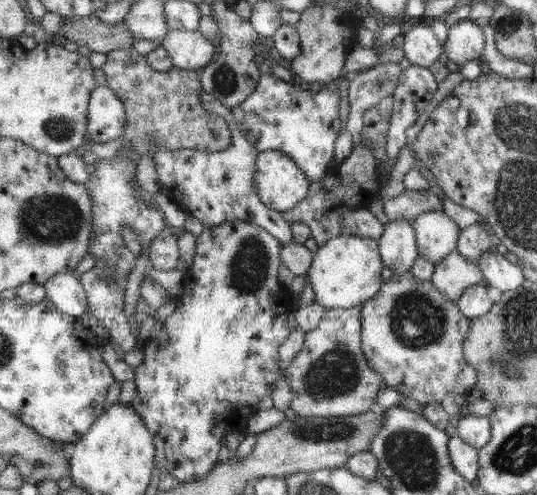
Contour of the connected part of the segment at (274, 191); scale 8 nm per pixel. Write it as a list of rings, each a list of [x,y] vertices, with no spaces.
[[[276,150],[259,152],[255,161],[254,183],[260,201],[282,213],[302,201],[311,184],[291,157]]]

